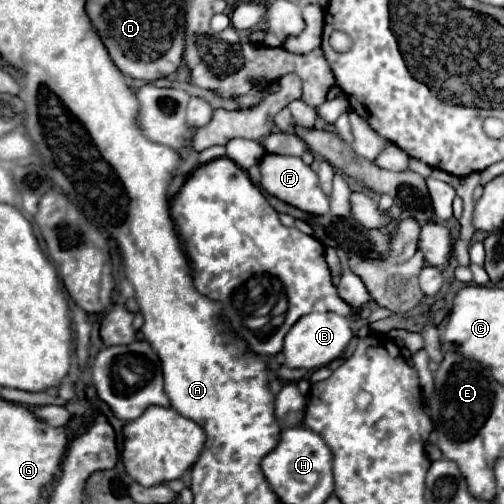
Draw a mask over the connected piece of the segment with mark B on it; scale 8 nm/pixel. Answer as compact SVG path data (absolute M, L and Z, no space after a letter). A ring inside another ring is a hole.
M308 313L304 317L300 317L300 321L294 323L294 327L288 331L286 339L284 339L284 357L286 357L286 365L292 369L316 369L322 365L332 363L334 359L338 359L344 349L348 347L352 339L352 329L350 329L350 321L348 317L336 315L336 313Z

